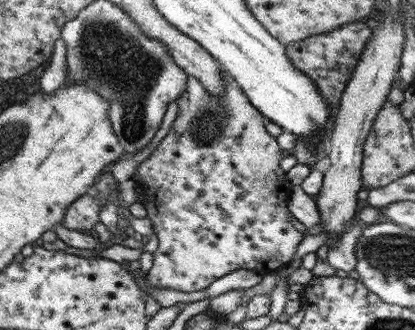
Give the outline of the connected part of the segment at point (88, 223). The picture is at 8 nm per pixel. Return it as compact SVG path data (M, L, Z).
M87 193L77 199L60 224L73 230L92 233L93 226L99 221L101 201L93 193Z

